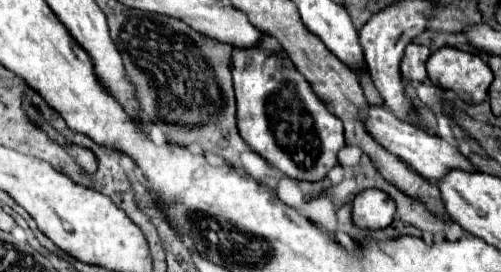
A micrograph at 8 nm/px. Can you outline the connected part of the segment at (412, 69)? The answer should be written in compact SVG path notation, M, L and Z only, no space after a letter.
M410 44L406 48L406 54L402 58L402 78L408 82L424 82L428 78L426 74L426 60L430 56L430 50L426 46Z

